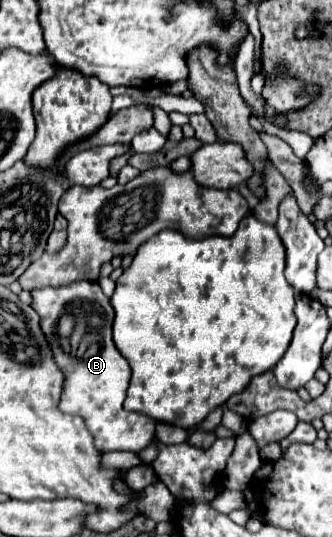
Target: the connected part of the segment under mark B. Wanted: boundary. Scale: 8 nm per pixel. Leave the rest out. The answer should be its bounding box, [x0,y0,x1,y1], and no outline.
[33,282,155,452]

